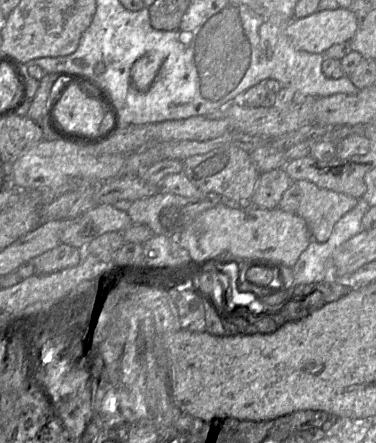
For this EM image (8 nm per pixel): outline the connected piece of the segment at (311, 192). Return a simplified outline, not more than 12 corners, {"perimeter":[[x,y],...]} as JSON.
{"perimeter":[[294,182],[301,191],[296,213],[311,238],[327,241],[357,198]]}

